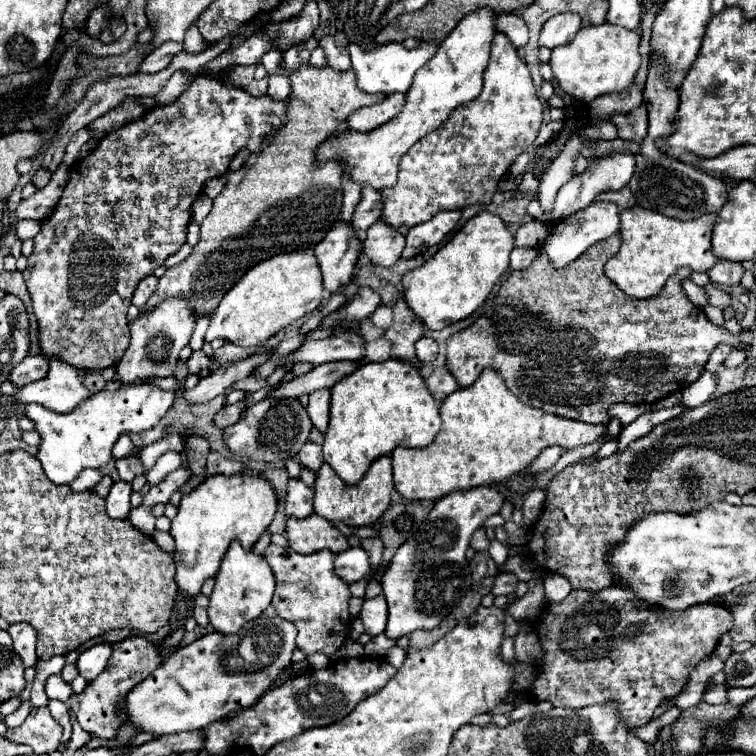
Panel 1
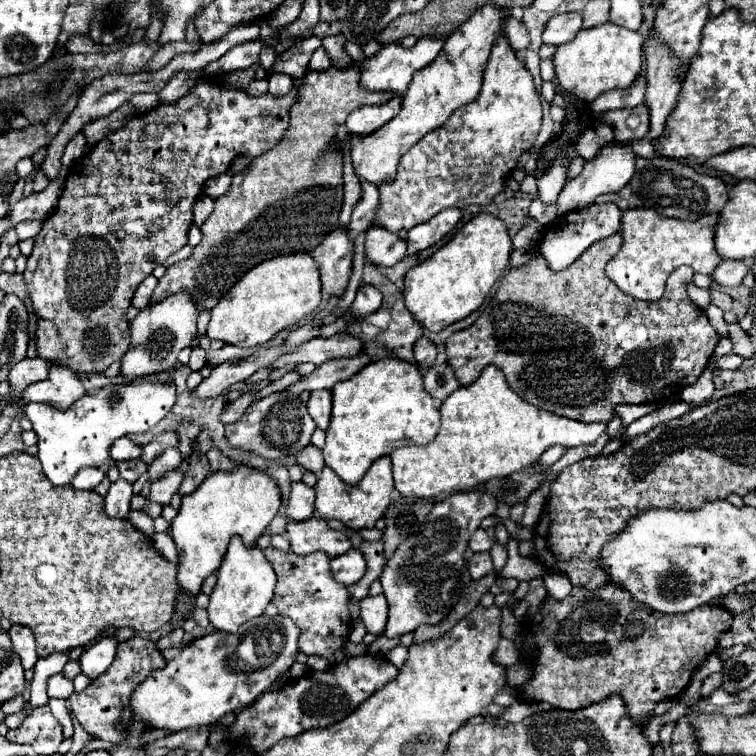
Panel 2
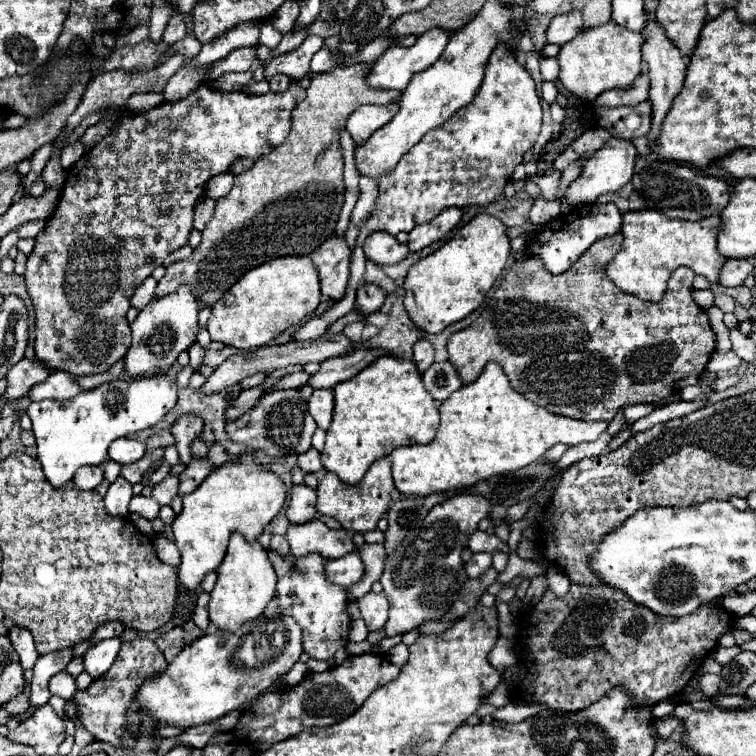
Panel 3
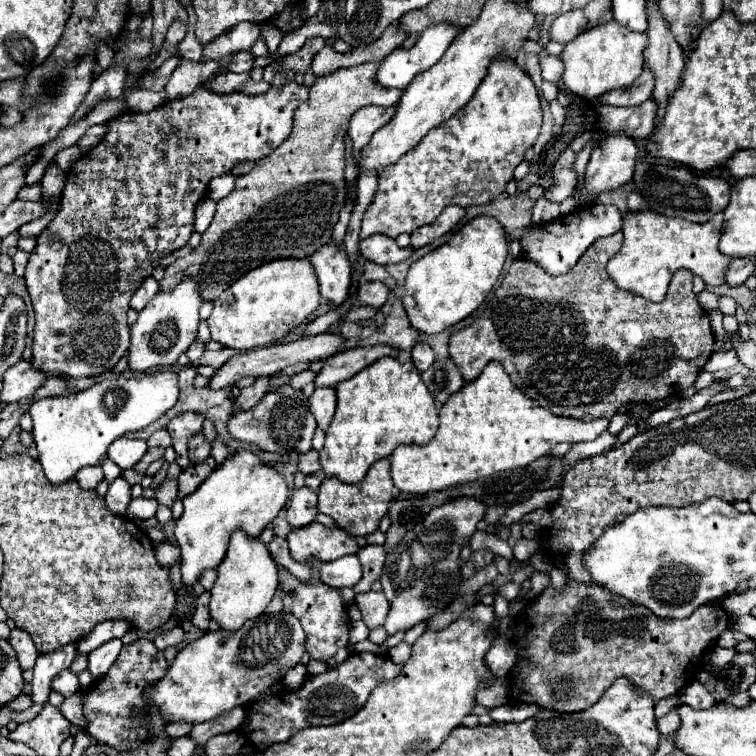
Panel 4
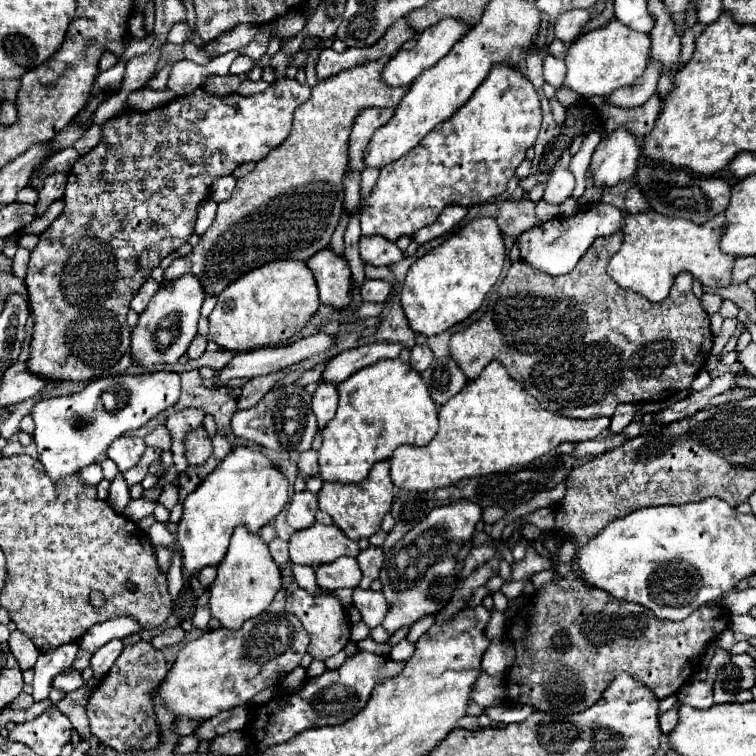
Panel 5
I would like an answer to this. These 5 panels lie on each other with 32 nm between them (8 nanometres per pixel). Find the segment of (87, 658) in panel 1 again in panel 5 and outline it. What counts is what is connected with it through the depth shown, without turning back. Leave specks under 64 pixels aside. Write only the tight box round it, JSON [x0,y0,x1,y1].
[90,640,124,680]

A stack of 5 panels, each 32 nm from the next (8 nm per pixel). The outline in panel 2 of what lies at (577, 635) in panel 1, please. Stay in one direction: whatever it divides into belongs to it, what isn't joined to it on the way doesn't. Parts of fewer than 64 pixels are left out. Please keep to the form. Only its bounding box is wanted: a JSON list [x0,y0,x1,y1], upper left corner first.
[522,584,732,724]

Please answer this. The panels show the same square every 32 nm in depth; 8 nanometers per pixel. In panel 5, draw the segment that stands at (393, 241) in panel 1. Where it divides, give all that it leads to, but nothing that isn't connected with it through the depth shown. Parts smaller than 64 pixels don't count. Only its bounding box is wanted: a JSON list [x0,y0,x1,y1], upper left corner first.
[360,236,408,266]

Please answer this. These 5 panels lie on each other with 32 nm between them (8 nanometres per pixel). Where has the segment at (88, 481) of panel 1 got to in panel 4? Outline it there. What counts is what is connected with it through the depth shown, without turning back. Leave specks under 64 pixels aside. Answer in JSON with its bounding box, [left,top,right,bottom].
[76,466,104,490]

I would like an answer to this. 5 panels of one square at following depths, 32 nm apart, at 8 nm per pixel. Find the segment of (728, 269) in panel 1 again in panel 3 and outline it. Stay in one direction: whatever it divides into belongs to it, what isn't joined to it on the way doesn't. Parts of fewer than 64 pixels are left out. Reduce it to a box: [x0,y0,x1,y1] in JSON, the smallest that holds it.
[718,260,752,286]

